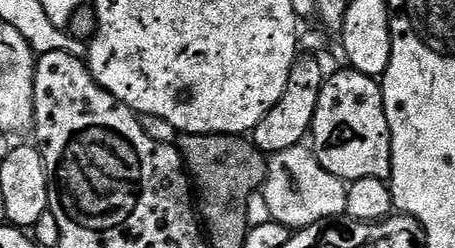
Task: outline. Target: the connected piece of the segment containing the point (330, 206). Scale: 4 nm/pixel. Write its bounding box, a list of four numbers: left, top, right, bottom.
[262,145,347,231]

